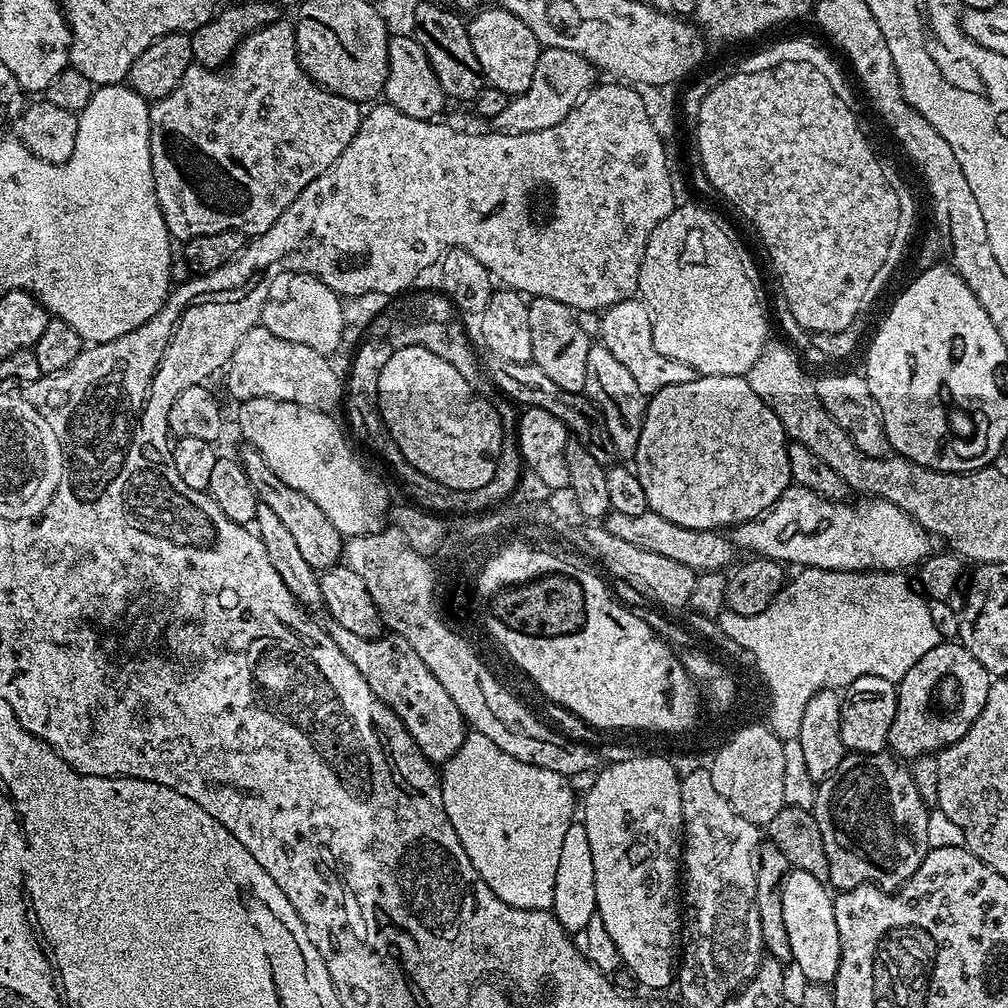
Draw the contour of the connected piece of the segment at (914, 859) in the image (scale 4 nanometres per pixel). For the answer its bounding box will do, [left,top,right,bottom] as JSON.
[810,751,930,890]

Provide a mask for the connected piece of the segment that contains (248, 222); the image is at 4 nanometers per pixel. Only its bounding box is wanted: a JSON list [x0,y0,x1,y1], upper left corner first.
[148,18,362,242]

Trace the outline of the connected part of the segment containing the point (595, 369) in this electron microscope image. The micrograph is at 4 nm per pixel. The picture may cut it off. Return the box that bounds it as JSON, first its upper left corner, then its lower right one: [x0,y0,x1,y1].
[583,342,649,457]

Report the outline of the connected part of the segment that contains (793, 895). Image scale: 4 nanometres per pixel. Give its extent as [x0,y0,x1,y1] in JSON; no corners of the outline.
[780,868,840,985]

